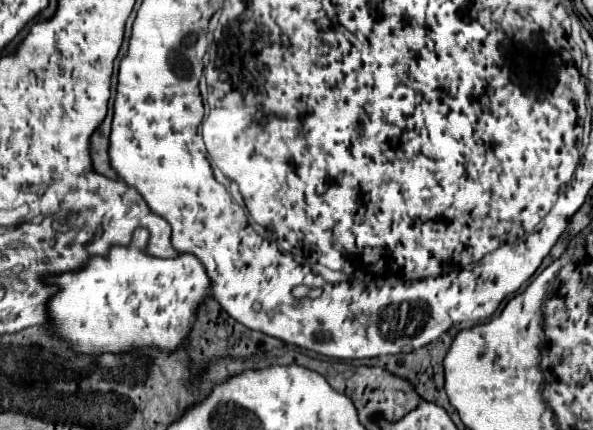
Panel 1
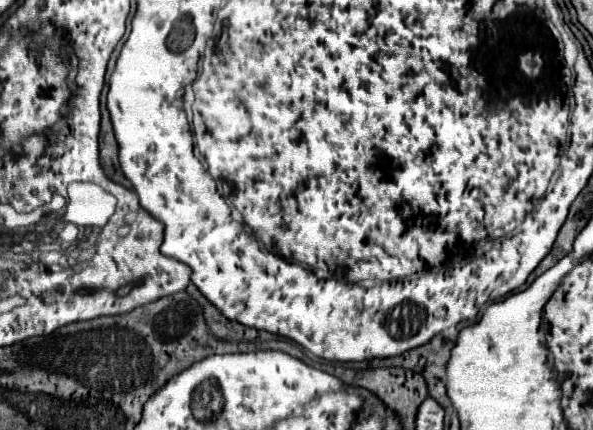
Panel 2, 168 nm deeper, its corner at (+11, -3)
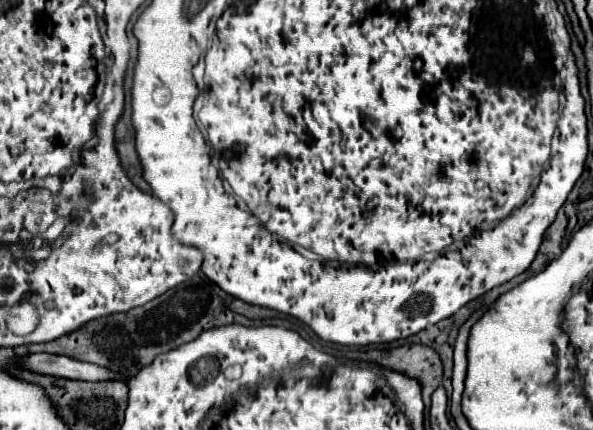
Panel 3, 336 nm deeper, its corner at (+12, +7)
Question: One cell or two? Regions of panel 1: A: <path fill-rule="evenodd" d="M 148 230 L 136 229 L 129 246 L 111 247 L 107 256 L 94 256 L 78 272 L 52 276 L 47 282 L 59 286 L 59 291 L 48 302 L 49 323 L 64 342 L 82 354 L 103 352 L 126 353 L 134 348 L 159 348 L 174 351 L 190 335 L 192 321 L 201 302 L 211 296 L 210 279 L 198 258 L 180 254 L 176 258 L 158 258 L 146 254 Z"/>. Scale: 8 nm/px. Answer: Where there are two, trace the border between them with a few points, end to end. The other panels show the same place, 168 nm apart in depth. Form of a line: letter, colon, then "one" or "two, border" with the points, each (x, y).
A: one

